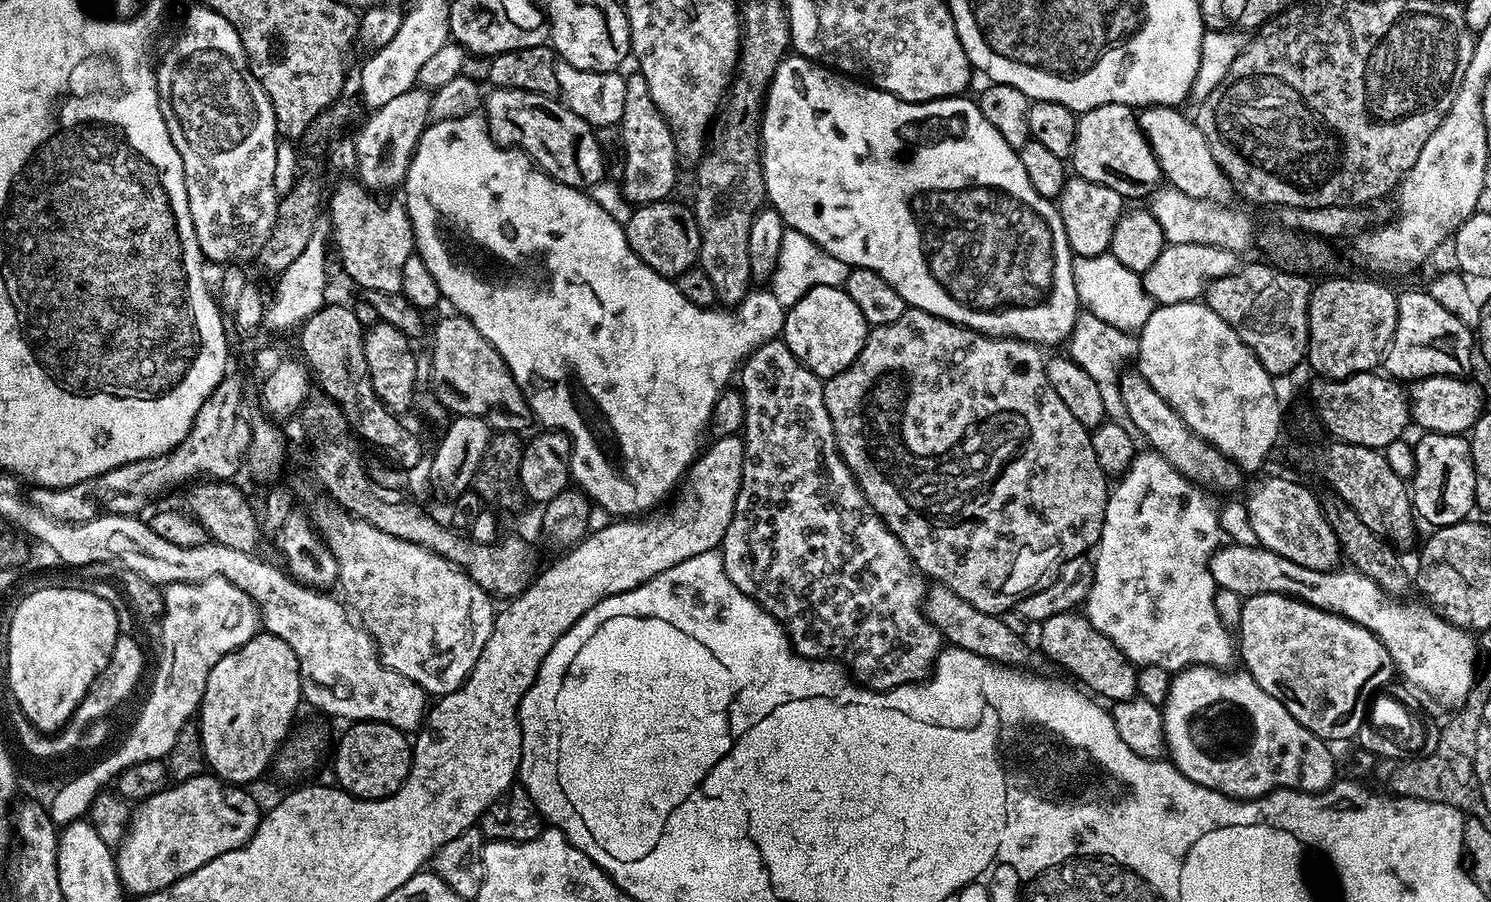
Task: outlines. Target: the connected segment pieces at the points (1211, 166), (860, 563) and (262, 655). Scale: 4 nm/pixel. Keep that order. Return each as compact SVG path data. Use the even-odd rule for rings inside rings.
M1154 104L1150 108L1139 109L1138 112L1140 128L1148 139L1150 150L1154 150L1161 177L1171 187L1192 198L1231 205L1234 189L1230 178L1222 170L1222 166L1214 162L1214 154L1210 154L1210 146L1206 138L1202 138L1202 130L1198 130L1195 119L1188 117L1187 120L1180 111L1176 106L1164 108L1161 104Z
M780 338L757 343L743 361L738 372L738 380L739 376L738 388L744 397L742 486L738 490L736 513L730 522L730 530L726 530L722 545L724 569L730 582L734 582L734 586L738 586L738 590L742 590L742 594L746 594L765 612L769 612L779 624L784 625L784 631L787 632L788 638L792 642L793 652L808 660L839 662L850 673L851 679L861 688L873 692L888 692L891 688L897 688L903 684L915 684L925 679L933 671L936 658L942 651L940 631L924 616L925 577L914 571L911 554L904 549L902 542L898 542L896 535L884 525L882 518L874 510L874 506L870 506L866 494L860 489L858 482L852 477L852 471L848 469L846 462L840 456L840 452L836 448L834 426L830 422L830 414L826 410L824 401L825 381L821 377L815 376L784 345L783 339Z
M263 630L257 632L243 648L223 656L214 666L214 670L210 670L210 678L206 682L198 713L207 767L221 780L227 780L230 784L251 785L251 780L258 779L267 768L269 771L284 741L289 739L293 731L292 719L296 716L296 707L299 704L302 704L300 667L294 650L290 650L290 646L286 646L286 642L282 642L282 638L274 634Z

